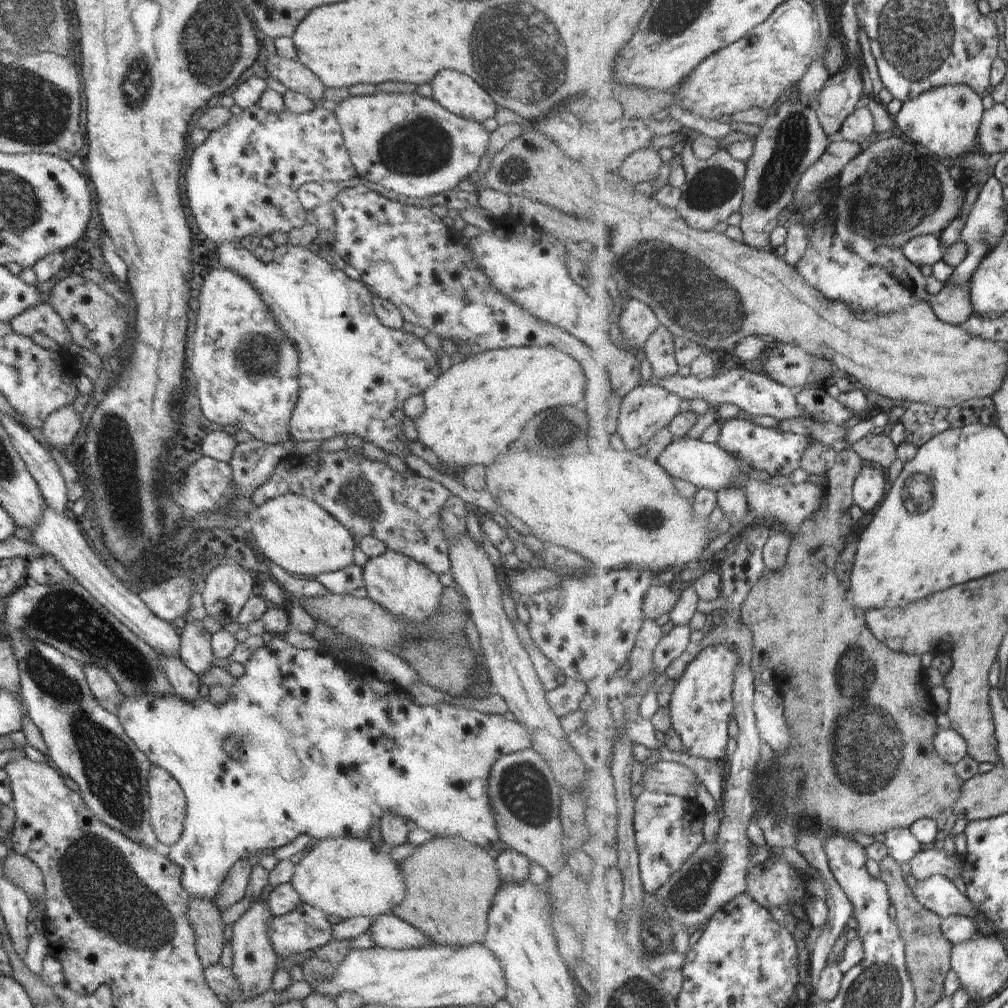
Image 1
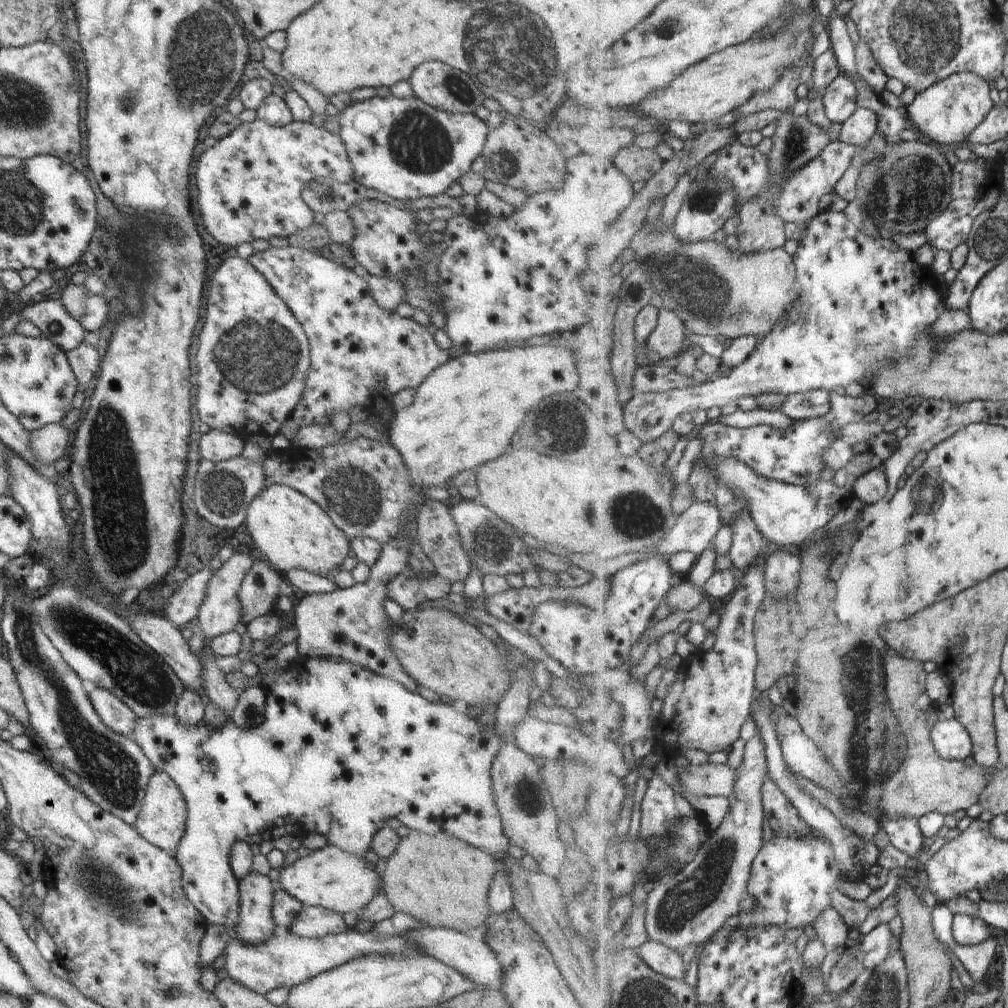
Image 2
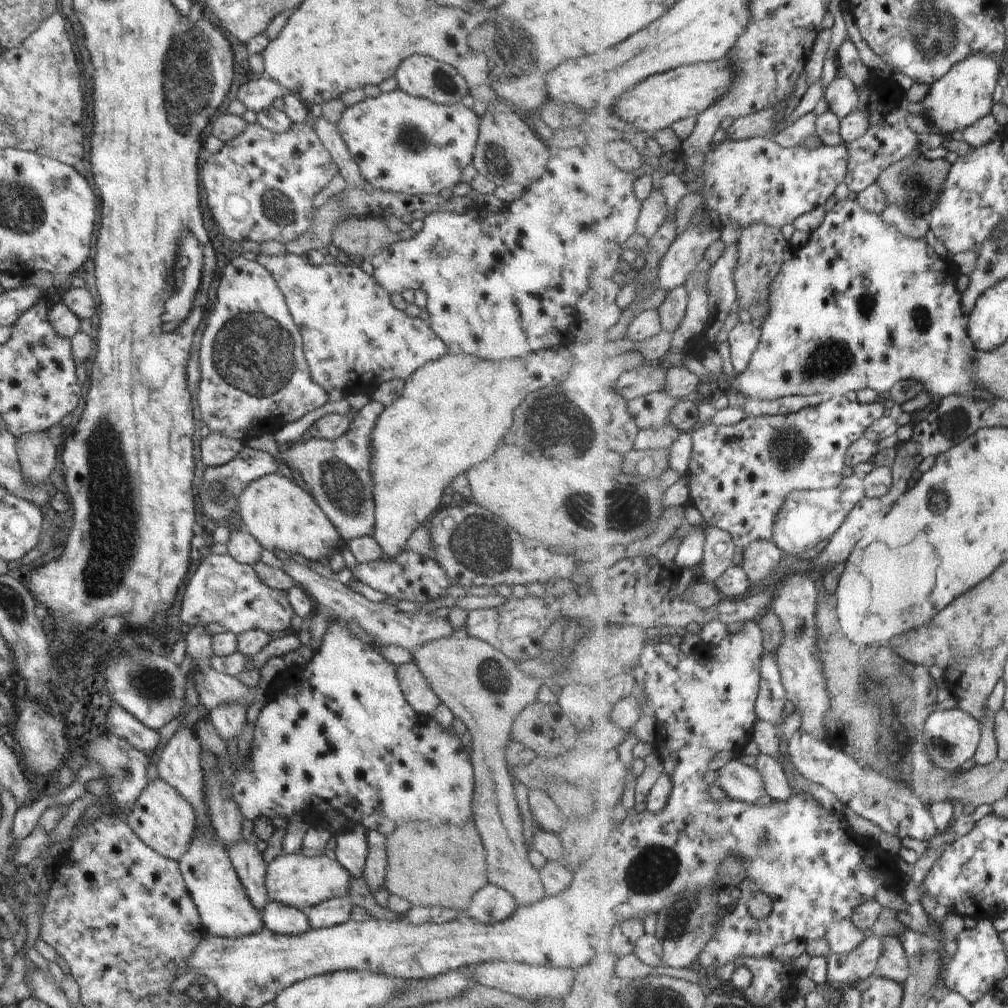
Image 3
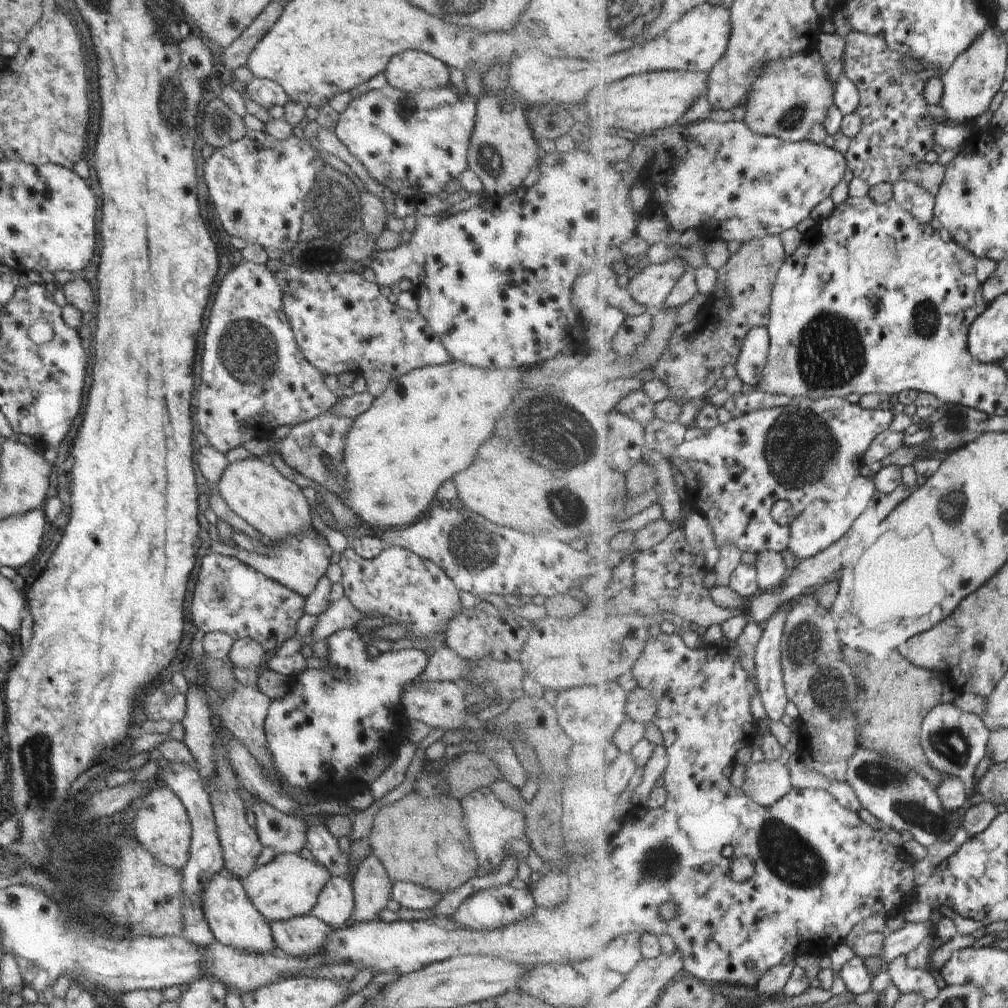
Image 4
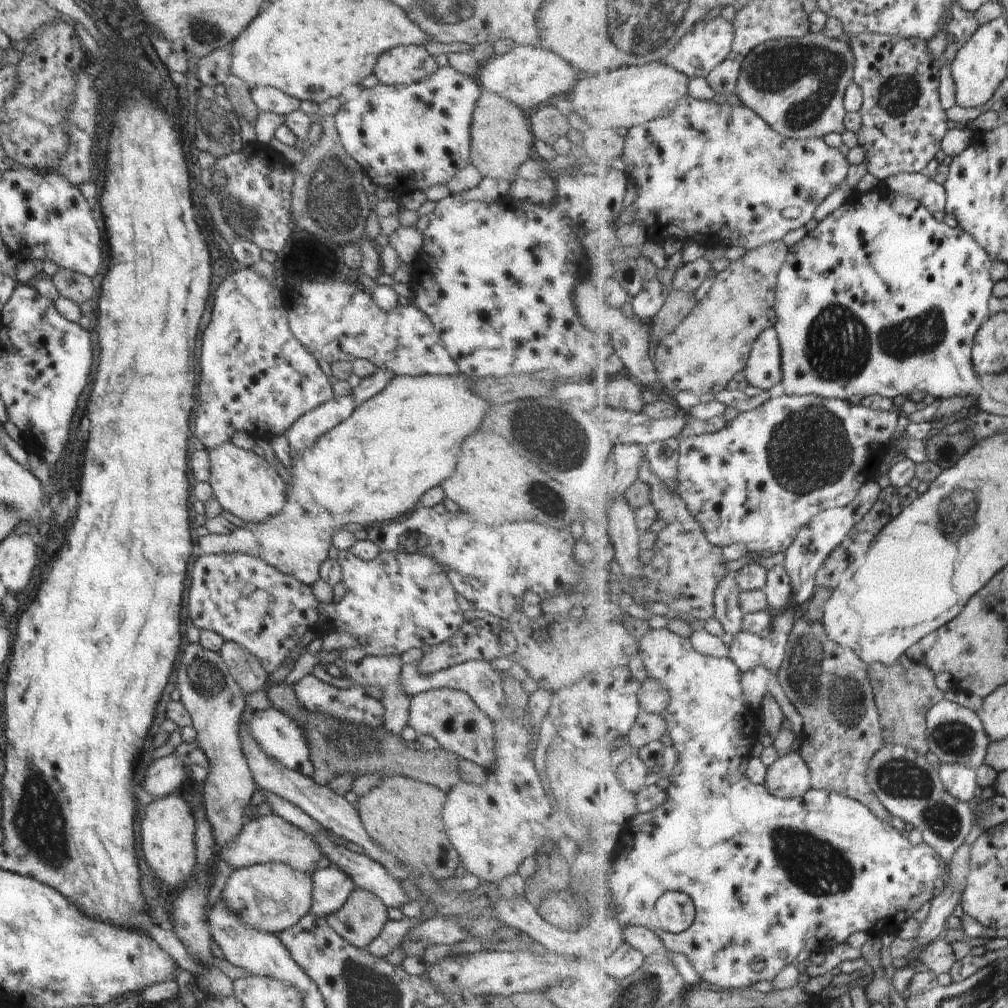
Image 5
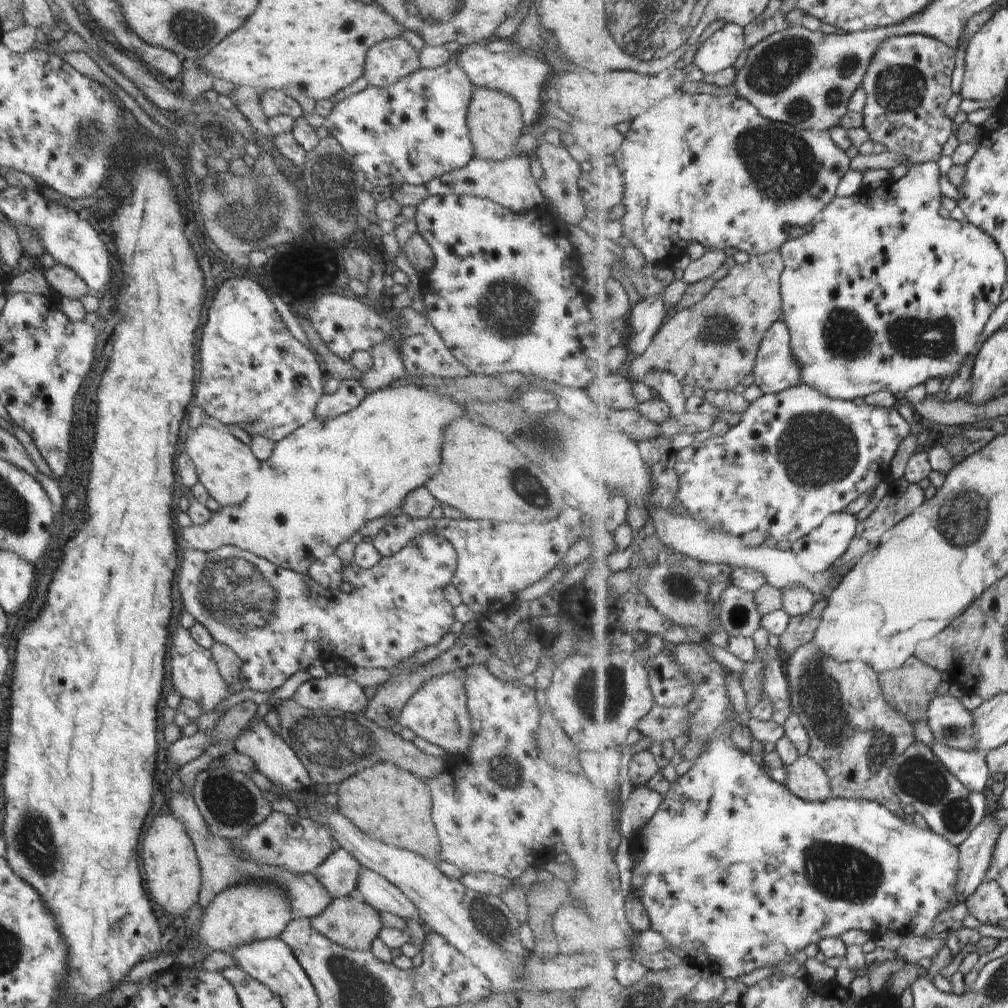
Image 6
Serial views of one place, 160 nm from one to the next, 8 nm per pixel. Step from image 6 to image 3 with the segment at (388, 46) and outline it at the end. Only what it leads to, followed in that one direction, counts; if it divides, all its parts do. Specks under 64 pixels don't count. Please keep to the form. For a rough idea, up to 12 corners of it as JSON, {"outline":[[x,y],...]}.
{"outline":[[405,58],[395,77],[406,94],[439,105],[470,89],[453,66]]}

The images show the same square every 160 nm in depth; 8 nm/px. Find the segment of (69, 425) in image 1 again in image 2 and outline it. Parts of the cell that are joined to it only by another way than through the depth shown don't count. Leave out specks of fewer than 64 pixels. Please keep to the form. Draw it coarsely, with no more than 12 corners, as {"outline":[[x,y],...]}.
{"outline":[[50,423],[31,431],[30,448],[43,465],[67,453],[68,428]]}

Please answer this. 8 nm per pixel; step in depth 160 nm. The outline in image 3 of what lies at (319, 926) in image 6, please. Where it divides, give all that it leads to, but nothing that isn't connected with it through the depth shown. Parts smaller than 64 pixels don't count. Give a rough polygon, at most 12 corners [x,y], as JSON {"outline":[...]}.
{"outline":[[368,830],[363,870],[370,891],[384,888],[387,835]]}

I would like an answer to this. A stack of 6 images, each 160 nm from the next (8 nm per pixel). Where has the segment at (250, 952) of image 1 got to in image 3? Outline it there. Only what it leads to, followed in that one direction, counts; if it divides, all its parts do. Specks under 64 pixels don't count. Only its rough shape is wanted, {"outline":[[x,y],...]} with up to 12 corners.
{"outline":[[242,837],[228,852],[246,896],[261,915],[270,902],[267,863]]}

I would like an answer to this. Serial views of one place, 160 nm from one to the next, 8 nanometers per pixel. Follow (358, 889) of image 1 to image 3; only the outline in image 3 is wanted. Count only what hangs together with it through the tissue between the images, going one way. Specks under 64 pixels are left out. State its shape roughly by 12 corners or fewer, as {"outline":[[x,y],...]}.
{"outline":[[280,855],[267,864],[270,901],[301,911],[349,897],[333,855]]}

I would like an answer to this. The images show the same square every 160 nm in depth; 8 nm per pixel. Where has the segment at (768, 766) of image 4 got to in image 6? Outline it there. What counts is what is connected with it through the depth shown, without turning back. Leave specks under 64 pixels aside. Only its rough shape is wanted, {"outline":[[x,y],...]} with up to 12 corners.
{"outline":[[810,755],[789,767],[785,785],[799,797],[836,797],[828,773]]}

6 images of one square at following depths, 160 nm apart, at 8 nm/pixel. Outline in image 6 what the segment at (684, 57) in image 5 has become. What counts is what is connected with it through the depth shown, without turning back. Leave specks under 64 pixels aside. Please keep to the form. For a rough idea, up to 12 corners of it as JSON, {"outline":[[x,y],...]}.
{"outline":[[727,23],[694,52],[705,76],[734,66],[745,28]]}

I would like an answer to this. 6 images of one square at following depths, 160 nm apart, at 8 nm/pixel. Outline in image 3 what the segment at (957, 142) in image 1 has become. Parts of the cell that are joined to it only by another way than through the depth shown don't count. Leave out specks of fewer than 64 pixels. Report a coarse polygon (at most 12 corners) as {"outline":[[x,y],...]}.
{"outline":[[984,52],[960,62],[924,100],[945,136],[992,115],[1004,74]]}

